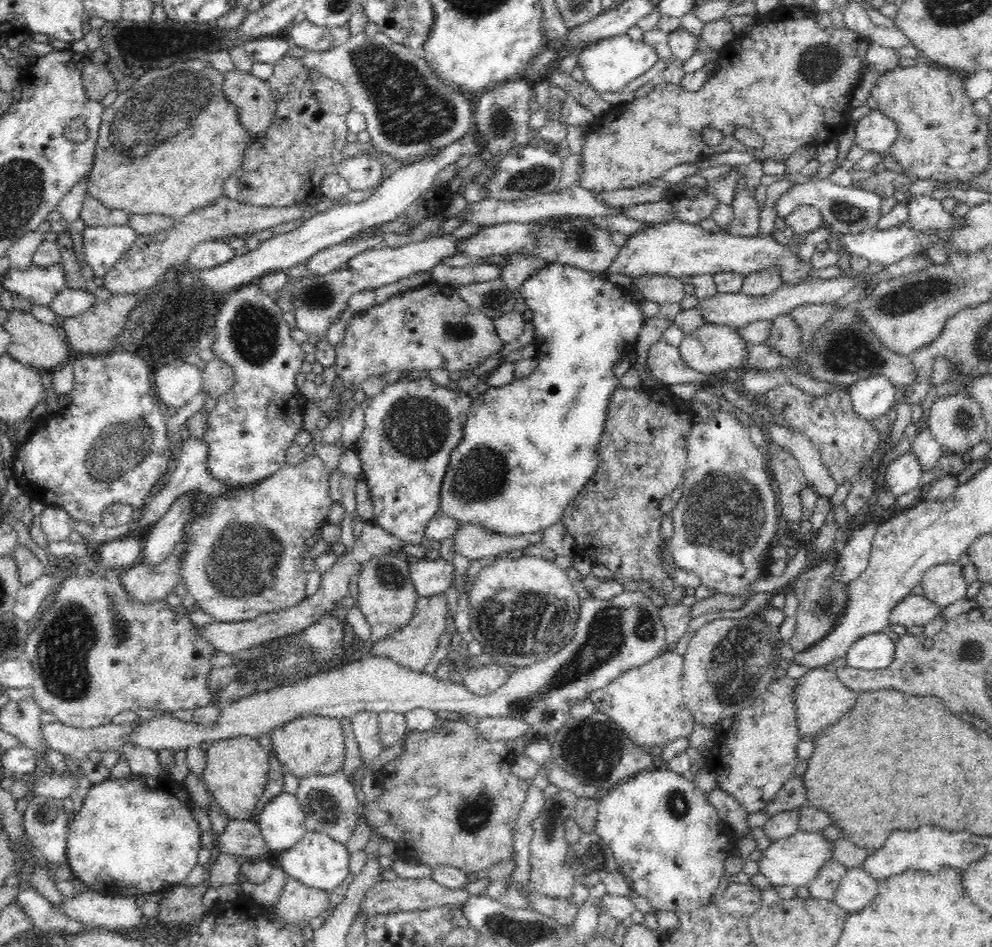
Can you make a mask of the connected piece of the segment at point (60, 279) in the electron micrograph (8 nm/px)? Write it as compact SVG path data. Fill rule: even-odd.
M60 262L45 267L32 264L26 270L10 268L2 283L8 291L20 294L32 305L49 306L56 294L66 288L66 273Z

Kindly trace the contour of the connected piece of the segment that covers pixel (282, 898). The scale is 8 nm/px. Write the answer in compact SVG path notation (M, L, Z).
M290 879L278 896L275 914L287 924L303 926L322 915L329 908L330 895L318 888L308 887Z

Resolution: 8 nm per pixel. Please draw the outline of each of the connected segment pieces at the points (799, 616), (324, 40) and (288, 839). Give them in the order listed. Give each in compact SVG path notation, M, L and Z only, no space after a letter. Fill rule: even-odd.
M837 558L834 563L828 563L822 560L822 562L816 566L811 566L805 572L802 572L794 582L790 585L795 593L796 598L799 600L799 605L797 611L795 612L795 629L794 634L790 640L785 640L790 645L790 649L794 653L803 651L814 644L818 644L820 640L824 640L824 636L829 633L829 630L839 621L839 618L843 615L846 603L847 603L847 586L836 582L833 579L833 572L835 571L835 564L837 563Z
M305 18L296 21L286 33L289 33L292 42L298 48L308 51L326 51L336 48L352 36L348 23L339 28L327 28L315 26Z
M282 791L264 806L258 825L270 852L282 852L302 840L307 831L305 812L296 795Z

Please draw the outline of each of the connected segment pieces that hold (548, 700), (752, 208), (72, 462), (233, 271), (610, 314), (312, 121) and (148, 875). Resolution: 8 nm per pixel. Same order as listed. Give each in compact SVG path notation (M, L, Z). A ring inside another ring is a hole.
M624 591L610 598L610 600L598 600L592 595L580 600L580 612L574 639L564 649L546 660L536 662L527 667L519 667L508 680L484 696L478 696L468 690L463 684L456 684L442 674L428 675L427 672L414 672L409 668L400 666L396 661L387 656L364 655L360 661L350 660L343 665L333 665L331 668L318 670L298 680L288 680L279 686L267 691L259 691L247 697L225 706L213 726L202 726L193 720L180 721L173 715L160 715L150 720L142 721L138 728L128 736L128 741L142 748L155 751L163 748L169 750L186 750L188 747L198 747L200 743L229 739L235 736L251 736L257 738L262 734L271 732L274 728L288 721L303 716L328 716L330 718L351 718L357 712L364 710L370 712L396 712L406 714L414 708L426 708L433 710L441 716L450 716L460 713L474 715L476 717L510 717L523 720L531 728L532 738L549 738L568 720L569 708L584 700L588 694L608 686L618 675L631 668L642 666L655 659L668 649L666 631L659 615L660 606L656 606L643 592Z
M740 190L735 192L732 202L734 218L723 232L734 236L756 236L760 226L760 208L754 199L754 190Z
M118 350L110 353L103 353L96 357L85 355L73 355L72 369L74 370L75 386L71 393L70 405L62 407L52 416L41 417L28 434L26 442L15 449L13 459L10 462L12 470L12 483L17 484L26 490L28 496L32 496L35 501L42 501L50 505L63 507L75 521L83 520L94 527L102 524L102 513L106 508L117 503L131 505L133 508L140 508L147 502L147 498L152 491L150 488L156 485L157 480L168 470L170 462L171 444L166 430L167 414L160 404L158 395L153 384L154 372L146 365L146 362L132 352L119 352Z
M472 128L461 140L456 140L452 144L431 153L427 157L421 157L410 165L403 168L395 168L392 176L382 181L382 184L374 188L373 193L364 201L359 203L344 203L323 213L316 213L306 219L301 226L286 233L274 234L273 237L262 241L254 250L246 254L237 256L227 263L209 269L202 269L195 272L195 276L203 286L211 290L212 293L220 292L225 295L246 284L251 284L259 280L272 271L284 270L296 266L298 263L306 263L308 258L316 254L319 250L334 246L346 239L364 231L365 229L377 228L384 222L392 222L403 214L403 211L414 204L422 194L432 187L434 177L451 164L456 162L465 154L470 156L479 155L484 149L480 143L477 131Z
M546 263L526 278L517 292L521 296L521 303L531 311L530 322L535 328L532 343L536 348L535 356L538 358L539 366L528 377L520 380L514 379L507 386L500 386L500 388L488 388L478 400L473 402L470 406L470 412L468 412L466 424L464 424L464 438L460 440L459 446L456 446L451 452L448 468L440 487L440 514L450 516L460 524L479 524L486 530L508 536L538 533L556 524L561 520L568 504L582 492L588 479L594 476L599 465L598 446L602 440L604 424L606 424L610 396L616 392L616 386L621 383L614 375L614 364L635 353L640 332L649 322L644 317L640 309L640 302L635 298L630 288L610 283L605 276L597 272L588 272L569 264Z
M284 56L273 64L273 74L270 75L267 83L272 89L276 103L272 124L263 135L253 137L253 141L244 151L242 165L225 180L223 195L242 204L262 207L295 205L304 202L312 193L317 193L322 198L321 180L328 174L335 174L344 159L342 148L348 144L346 135L350 133L346 125L346 114L352 109L351 98L344 85L309 69L296 57Z
M169 773L160 776L142 776L131 774L126 778L121 779L106 779L100 783L92 785L84 800L81 809L76 812L75 819L69 823L69 833L67 841L67 864L72 869L72 873L76 879L88 887L89 890L104 893L110 896L124 895L124 896L137 896L149 893L159 893L164 890L169 890L174 885L180 885L192 869L198 865L198 855L204 854L204 849L201 844L203 837L201 837L200 827L198 823L192 818L191 811L191 798L188 795L184 783L176 782L172 779Z

